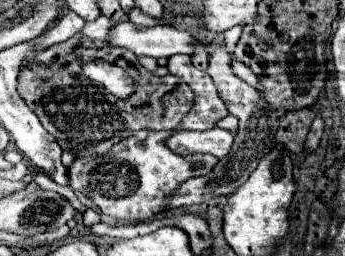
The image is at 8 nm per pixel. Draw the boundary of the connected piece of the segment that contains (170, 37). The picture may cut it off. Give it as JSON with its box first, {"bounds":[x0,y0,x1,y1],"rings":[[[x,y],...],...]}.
{"bounds":[110,22,200,58],"rings":[[[120,22],[112,28],[110,40],[112,46],[120,46],[132,50],[136,56],[152,56],[152,58],[170,58],[174,54],[194,54],[196,44],[200,40],[186,30],[158,24],[154,28],[140,28],[132,22]]]}

